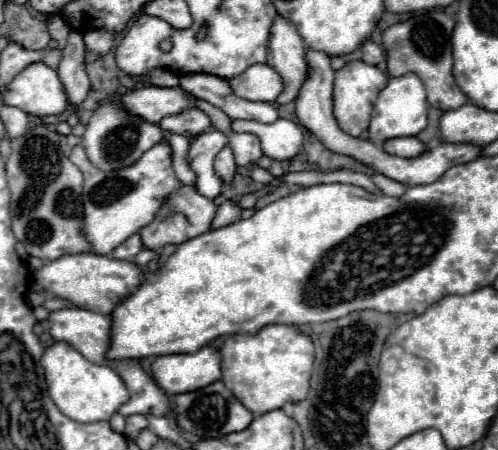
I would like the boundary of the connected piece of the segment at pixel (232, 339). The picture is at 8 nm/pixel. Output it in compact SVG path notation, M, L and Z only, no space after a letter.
M265 325L255 335L229 335L221 347L221 355L225 385L255 415L281 409L285 403L303 401L309 393L315 347L309 335L291 325Z

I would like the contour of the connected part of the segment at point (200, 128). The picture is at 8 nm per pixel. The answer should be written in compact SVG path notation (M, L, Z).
M189 109L189 111L183 111L179 115L171 115L171 117L161 119L159 127L163 131L193 139L193 137L201 135L203 131L211 129L211 119L201 109Z

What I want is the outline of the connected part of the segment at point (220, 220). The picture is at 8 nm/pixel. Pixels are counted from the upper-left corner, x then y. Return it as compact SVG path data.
M225 201L217 209L217 215L213 219L213 229L219 229L219 227L231 225L231 223L237 223L239 219L241 219L241 207L235 201Z

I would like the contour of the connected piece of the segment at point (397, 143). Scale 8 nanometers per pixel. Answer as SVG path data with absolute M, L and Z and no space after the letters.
M395 137L385 141L381 147L385 153L399 157L417 157L425 149L425 145L417 137Z

